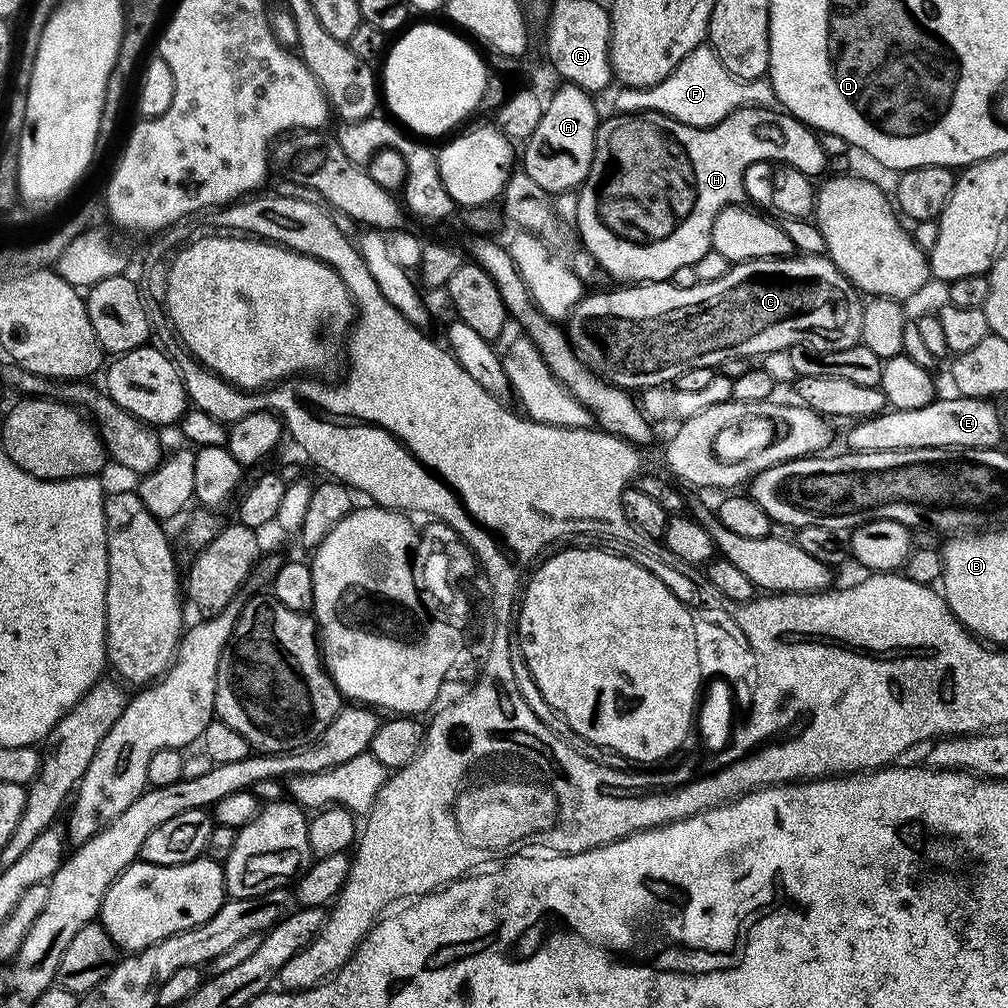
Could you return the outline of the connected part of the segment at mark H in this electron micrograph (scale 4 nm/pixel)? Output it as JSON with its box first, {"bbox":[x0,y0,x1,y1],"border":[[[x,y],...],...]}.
{"bbox":[574,107,829,282],"border":[[[775,107],[767,108],[739,108],[734,110],[726,118],[722,118],[722,122],[718,122],[713,128],[695,128],[689,124],[678,122],[674,118],[664,116],[660,112],[630,112],[627,114],[612,114],[609,120],[601,119],[596,129],[596,149],[594,150],[594,158],[592,165],[586,169],[588,176],[581,186],[580,192],[576,196],[576,210],[574,219],[576,219],[576,228],[580,231],[580,240],[583,251],[592,255],[592,259],[596,261],[597,269],[601,273],[609,272],[616,279],[616,282],[647,282],[649,280],[667,280],[671,281],[675,272],[680,272],[683,268],[688,268],[691,264],[696,264],[704,255],[709,255],[712,239],[710,238],[710,230],[714,226],[714,218],[718,218],[718,214],[724,208],[731,208],[739,205],[740,200],[744,196],[744,171],[751,164],[756,164],[759,160],[780,160],[781,165],[789,168],[797,168],[809,174],[815,172],[824,172],[828,166],[829,153],[824,152],[824,148],[820,145],[821,137],[817,135],[808,125],[803,124],[801,120],[796,119],[791,112],[777,110]]]}

